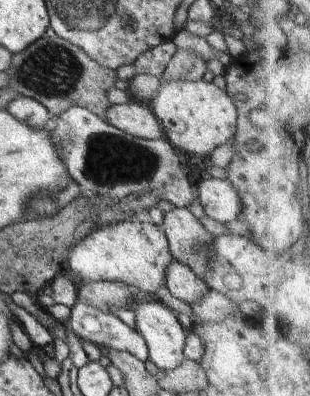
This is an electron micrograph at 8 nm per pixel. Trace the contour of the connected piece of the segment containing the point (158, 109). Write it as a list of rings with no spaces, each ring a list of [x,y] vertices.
[[[163,77],[160,80],[161,87],[153,98],[150,109],[160,121],[165,138],[179,153],[185,152],[190,156],[198,156],[198,158],[206,160],[207,156],[210,158],[215,148],[230,142],[230,138],[235,136],[237,133],[237,108],[225,90],[216,87],[213,82],[172,81]]]

